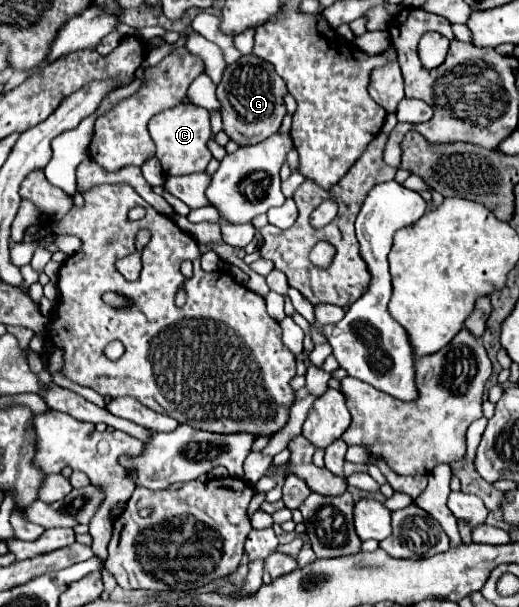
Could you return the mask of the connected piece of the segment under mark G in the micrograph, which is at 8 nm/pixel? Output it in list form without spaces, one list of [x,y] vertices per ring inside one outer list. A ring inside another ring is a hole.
[[[255,54],[241,56],[237,62],[227,66],[217,86],[217,98],[223,104],[221,116],[223,116],[225,134],[239,146],[259,144],[265,138],[277,134],[283,116],[287,114],[283,102],[285,94],[287,94],[285,82],[269,62],[257,58]]]

